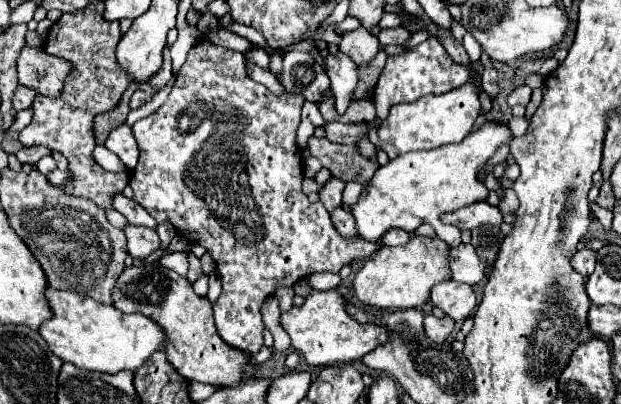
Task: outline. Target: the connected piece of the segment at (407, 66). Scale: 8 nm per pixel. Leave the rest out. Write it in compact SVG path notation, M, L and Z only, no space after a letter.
M430 37L428 41L420 43L418 47L408 49L402 55L388 57L388 61L380 73L380 79L374 87L374 105L376 105L378 119L386 119L388 109L396 103L412 103L426 95L448 93L448 91L464 85L468 81L468 77L470 77L468 69L454 63L450 59L450 55L446 53L446 49L442 47L442 43L436 37Z

